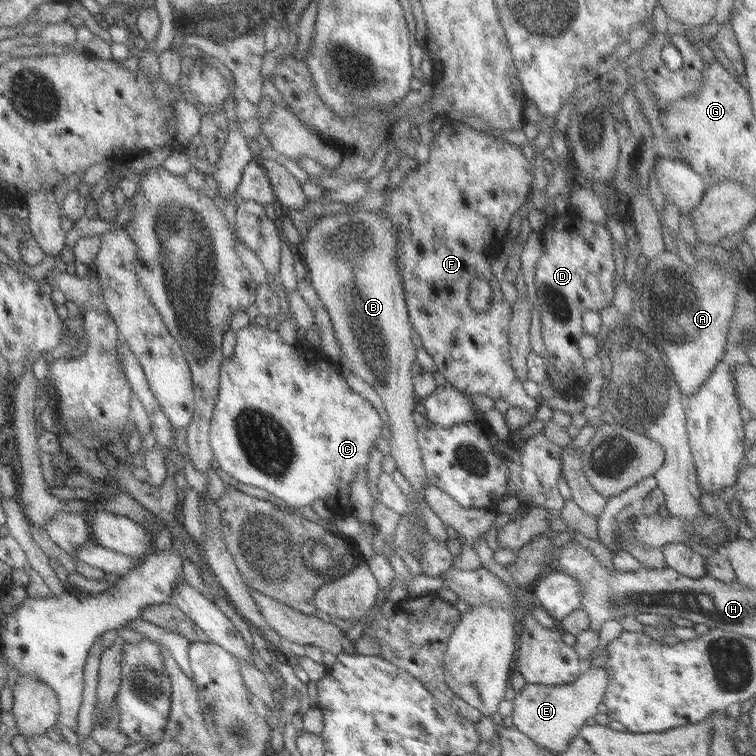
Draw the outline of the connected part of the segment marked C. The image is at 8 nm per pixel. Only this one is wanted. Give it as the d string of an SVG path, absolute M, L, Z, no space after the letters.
M250 323L246 328L242 327L236 333L233 354L221 363L218 373L218 393L209 421L208 443L217 466L226 472L231 478L249 484L253 488L261 488L275 500L283 500L291 508L307 508L315 500L323 500L324 506L333 516L344 516L352 513L351 503L349 502L349 483L355 476L357 470L363 470L367 474L369 454L373 450L375 440L379 438L383 423L375 409L367 399L359 393L351 391L345 384L345 379L341 375L340 366L337 363L322 356L317 349L310 345L300 344L296 346L287 345L277 334L277 331Z

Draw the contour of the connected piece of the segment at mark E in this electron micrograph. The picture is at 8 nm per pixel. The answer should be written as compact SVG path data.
M587 663L585 665L585 670L567 684L552 687L525 683L511 699L513 728L535 741L542 750L561 752L579 732L579 728L585 725L587 718L597 713L597 705L602 702L607 682L605 669L602 666L589 668Z

